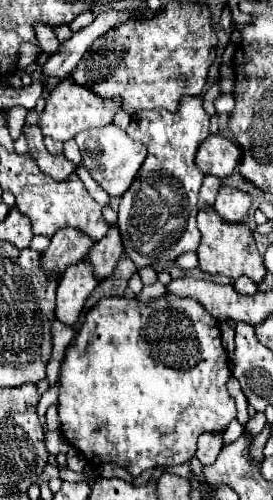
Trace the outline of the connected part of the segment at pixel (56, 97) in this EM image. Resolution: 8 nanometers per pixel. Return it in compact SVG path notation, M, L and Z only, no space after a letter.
M67 76L67 78L59 80L59 84L45 98L45 108L39 114L39 124L41 124L43 136L51 136L53 140L65 142L69 138L75 138L75 134L85 128L109 124L113 120L115 112L119 110L119 106L121 106L121 102L105 100L105 98L97 96L89 86L77 84L71 76Z

